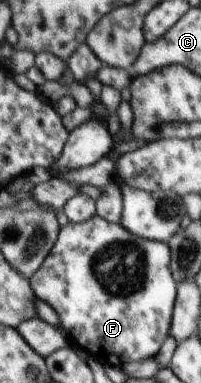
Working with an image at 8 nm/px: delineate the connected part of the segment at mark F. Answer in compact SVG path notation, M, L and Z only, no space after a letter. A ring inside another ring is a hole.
M96 215L82 223L68 222L59 229L50 253L30 277L36 298L49 303L58 313L69 346L80 347L102 365L121 367L126 363L154 358L170 335L172 307L178 285L170 273L168 244L144 239Z

